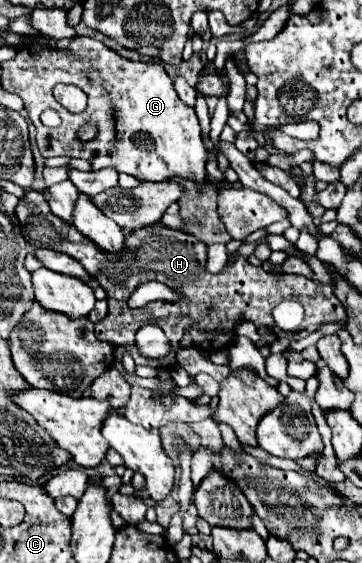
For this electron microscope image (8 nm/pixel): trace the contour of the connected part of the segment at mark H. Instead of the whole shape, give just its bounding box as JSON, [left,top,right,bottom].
[16,190,346,368]

